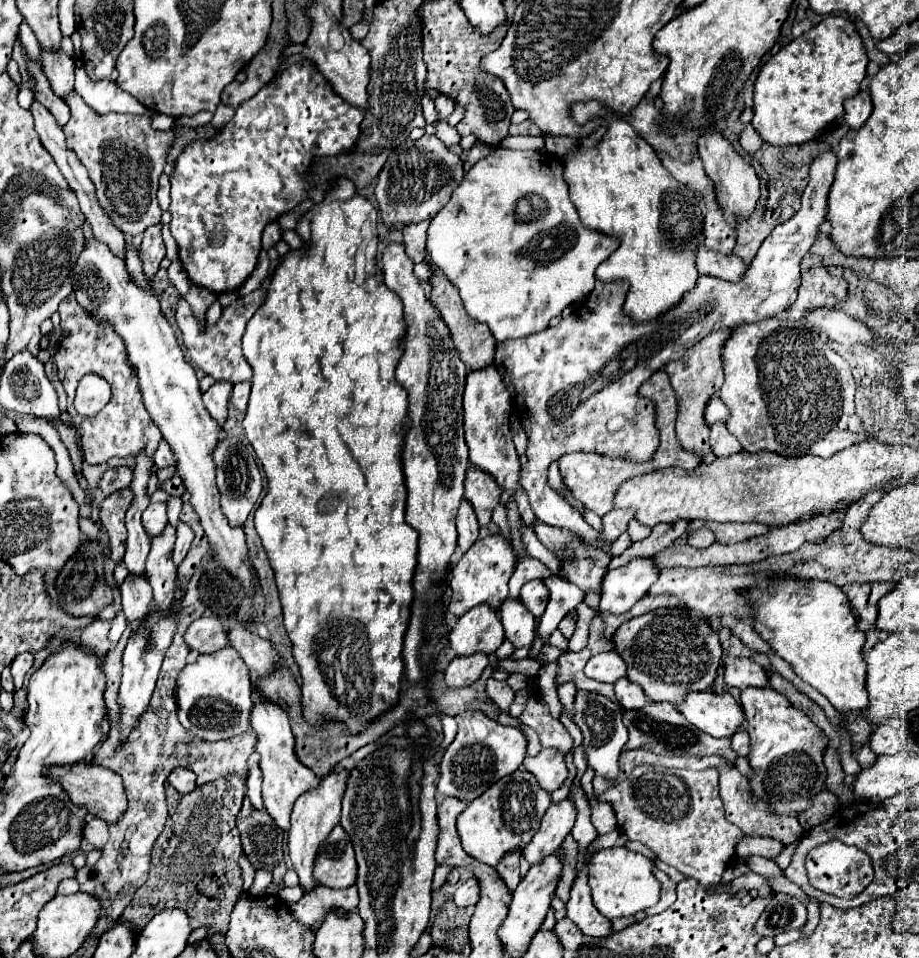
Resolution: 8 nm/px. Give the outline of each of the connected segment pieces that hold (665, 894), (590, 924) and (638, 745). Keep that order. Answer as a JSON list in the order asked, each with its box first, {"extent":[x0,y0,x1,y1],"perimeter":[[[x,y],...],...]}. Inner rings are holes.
[{"extent":[645,867,675,915],"perimeter":[[[653,867],[653,875],[655,875],[655,879],[661,883],[661,899],[659,899],[658,903],[653,907],[649,907],[645,910],[647,915],[655,915],[664,911],[675,901],[675,883],[661,871],[661,869],[657,869],[657,867]]]},{"extent":[567,865,611,937],"perimeter":[[[589,865],[583,867],[583,871],[577,875],[573,887],[571,887],[571,899],[567,901],[567,917],[581,929],[581,933],[589,937],[609,937],[611,935],[611,921],[603,917],[593,901],[591,901],[591,891],[587,885],[587,869]]]},{"extent":[623,703,735,763],"perimeter":[[[647,703],[639,711],[627,711],[623,715],[623,723],[629,731],[629,741],[625,743],[623,749],[647,749],[657,755],[721,755],[727,761],[735,763],[735,753],[729,745],[729,739],[715,739],[707,737],[707,733],[695,729],[673,705],[655,705]]]}]

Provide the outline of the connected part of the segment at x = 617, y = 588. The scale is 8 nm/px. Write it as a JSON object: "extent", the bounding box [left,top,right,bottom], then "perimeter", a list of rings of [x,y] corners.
{"extent":[601,557,659,613],"perimeter":[[[635,557],[627,565],[611,569],[603,579],[601,613],[629,611],[657,581],[659,567],[653,557]]]}

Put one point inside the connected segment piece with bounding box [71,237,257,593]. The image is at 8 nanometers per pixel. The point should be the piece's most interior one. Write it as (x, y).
(102, 285)

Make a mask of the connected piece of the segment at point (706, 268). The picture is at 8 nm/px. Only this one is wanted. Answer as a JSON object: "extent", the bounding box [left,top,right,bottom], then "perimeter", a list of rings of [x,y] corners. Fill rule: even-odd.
{"extent":[697,245,747,281],"perimeter":[[[703,245],[697,249],[699,275],[719,277],[723,281],[739,281],[739,277],[745,273],[745,269],[747,269],[747,265],[735,255],[721,255]]]}

